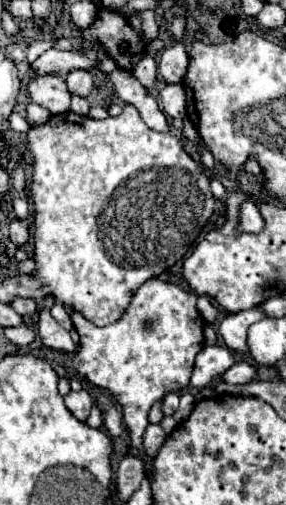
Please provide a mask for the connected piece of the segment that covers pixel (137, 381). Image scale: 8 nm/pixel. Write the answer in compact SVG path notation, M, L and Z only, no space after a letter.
M157 278L147 280L131 300L123 318L109 326L95 326L79 312L71 314L79 332L79 350L73 356L73 368L89 382L107 388L119 402L123 422L127 424L131 446L139 450L147 478L153 478L153 458L143 452L143 434L149 426L149 410L167 392L189 384L195 356L203 348L203 318L197 310L197 294L181 290L175 284Z

